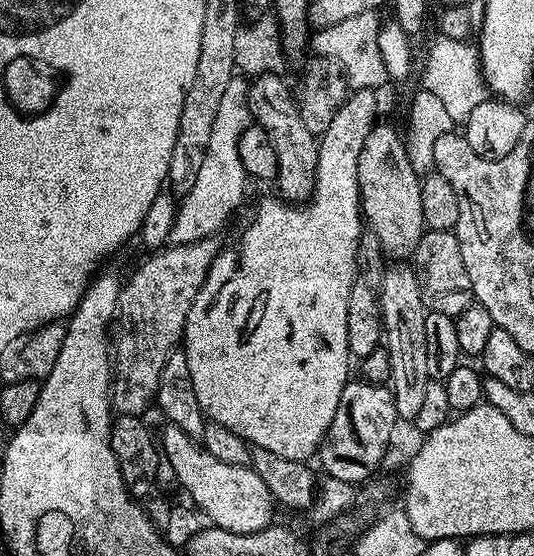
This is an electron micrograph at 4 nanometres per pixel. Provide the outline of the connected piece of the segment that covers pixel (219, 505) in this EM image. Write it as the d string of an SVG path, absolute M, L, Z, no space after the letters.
M167 423L166 429L160 432L160 450L164 455L165 463L169 464L174 472L174 480L184 491L190 495L190 500L207 516L209 523L216 528L223 528L232 534L256 534L264 530L275 519L275 501L270 495L268 486L264 486L260 474L247 466L228 466L228 462L220 462L220 458L212 458L208 450L203 448L201 443L195 442L184 430L180 430L175 424Z

